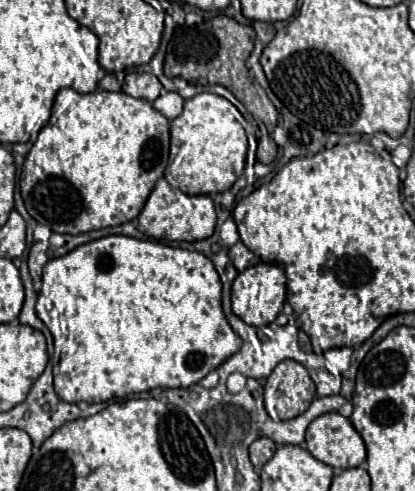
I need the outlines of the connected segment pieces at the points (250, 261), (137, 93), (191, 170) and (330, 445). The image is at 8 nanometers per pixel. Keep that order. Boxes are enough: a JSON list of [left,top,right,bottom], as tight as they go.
[[229,241,259,271],[123,73,161,101],[164,93,247,195],[307,413,365,469]]

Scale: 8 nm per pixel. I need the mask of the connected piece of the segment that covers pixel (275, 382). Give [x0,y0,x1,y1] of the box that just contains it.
[265,361,315,421]

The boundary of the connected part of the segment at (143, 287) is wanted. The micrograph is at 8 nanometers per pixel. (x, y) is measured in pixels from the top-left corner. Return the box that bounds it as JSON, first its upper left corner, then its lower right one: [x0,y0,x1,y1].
[35,235,241,403]

